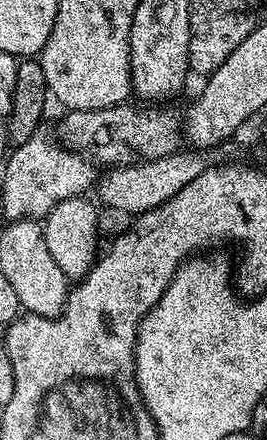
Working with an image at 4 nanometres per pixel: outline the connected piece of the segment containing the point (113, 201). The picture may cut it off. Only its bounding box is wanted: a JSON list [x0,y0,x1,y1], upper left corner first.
[96,145,227,217]

